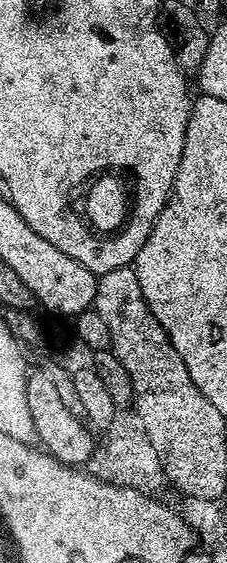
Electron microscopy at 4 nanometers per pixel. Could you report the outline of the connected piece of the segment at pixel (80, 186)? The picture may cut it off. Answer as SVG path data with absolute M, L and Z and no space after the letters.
M110 164L109 167L89 170L80 181L68 187L65 193L65 207L72 217L85 224L94 234L111 236L135 219L140 194L139 175L136 170L123 164Z

